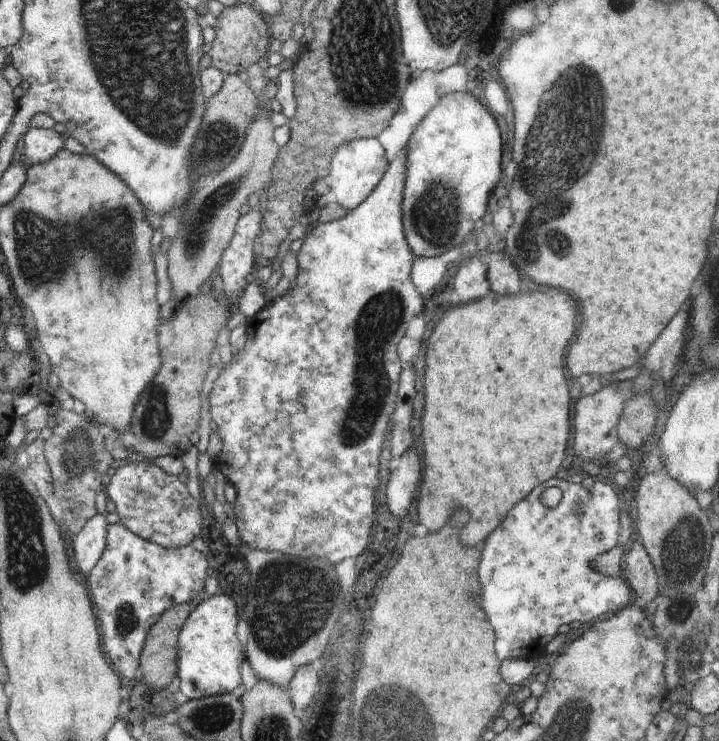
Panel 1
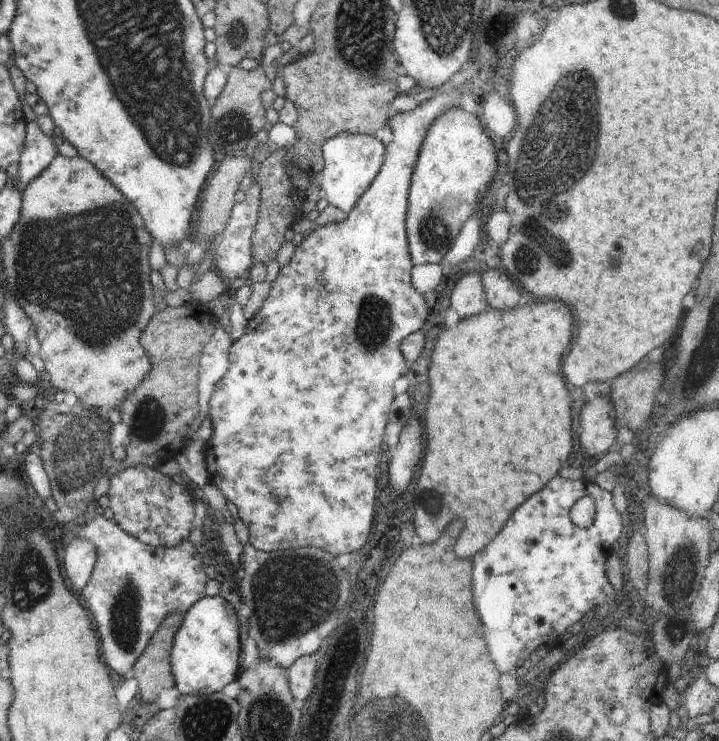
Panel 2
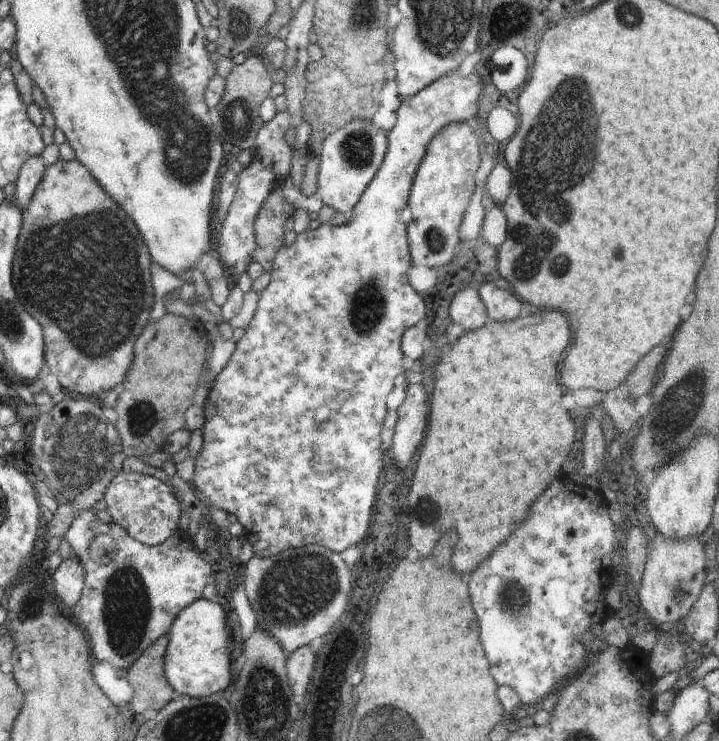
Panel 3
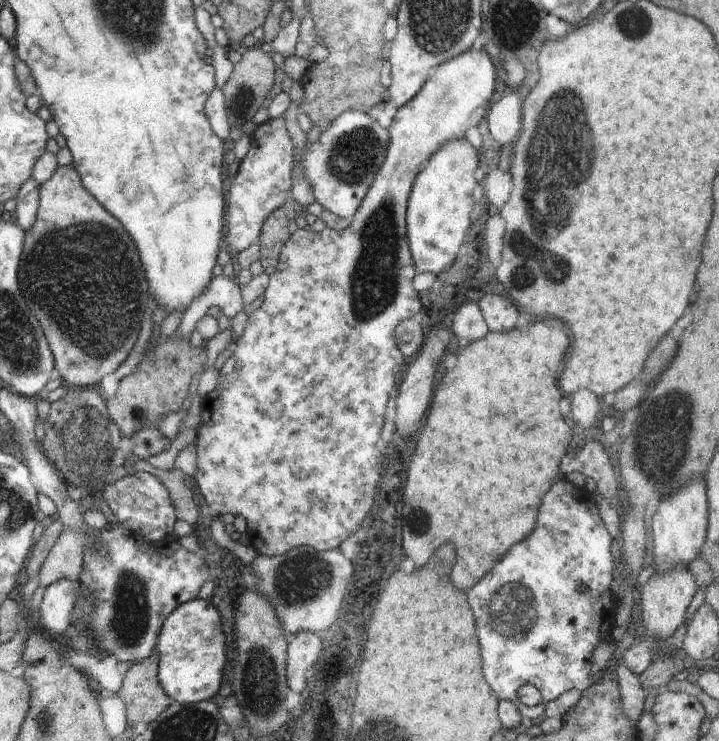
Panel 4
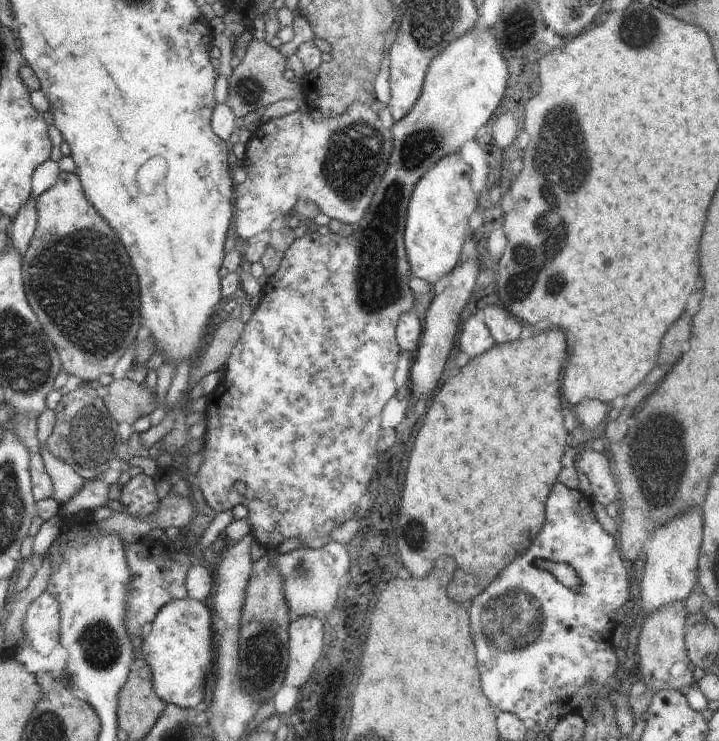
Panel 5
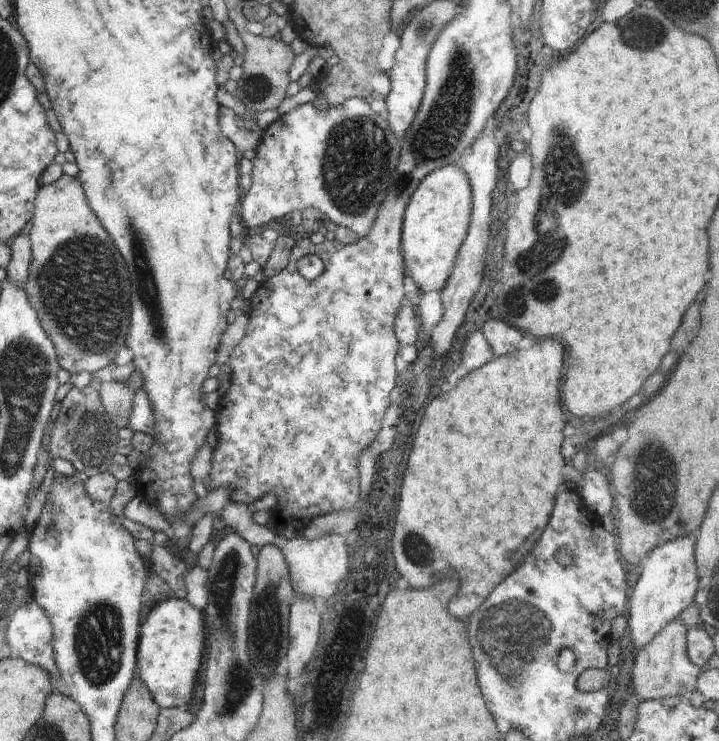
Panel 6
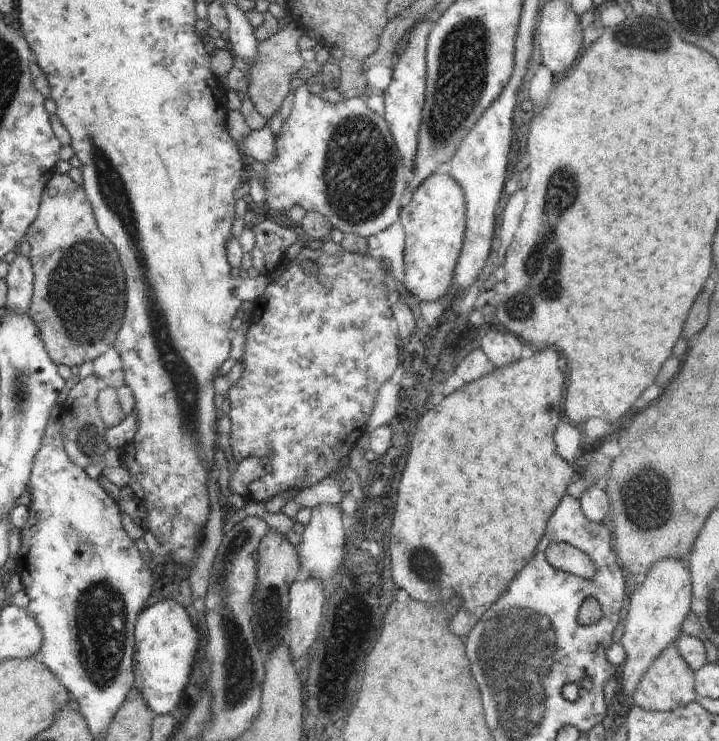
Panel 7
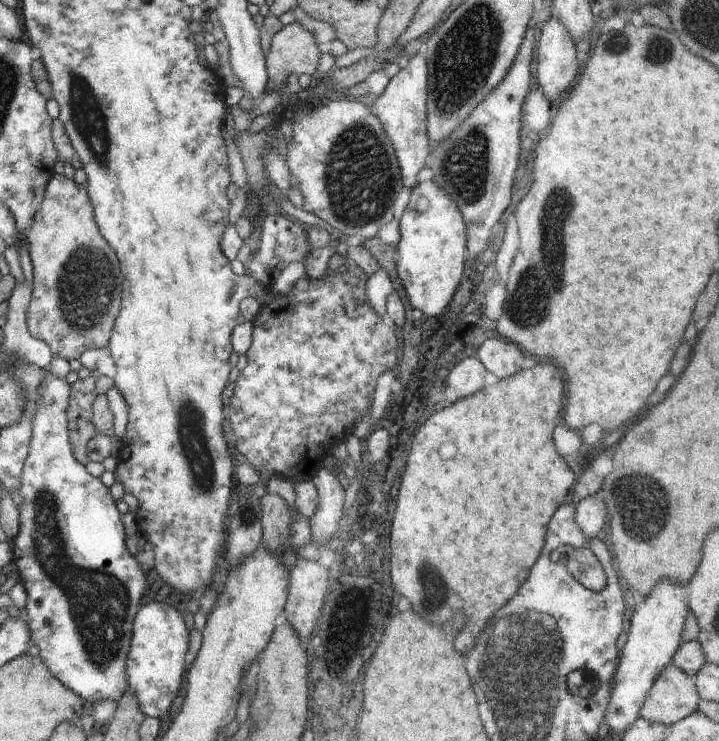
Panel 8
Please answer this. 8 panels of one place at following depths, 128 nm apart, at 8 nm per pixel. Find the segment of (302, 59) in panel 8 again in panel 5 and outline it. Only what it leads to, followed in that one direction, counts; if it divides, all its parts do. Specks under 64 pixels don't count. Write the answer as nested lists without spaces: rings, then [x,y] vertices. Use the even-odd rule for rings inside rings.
[[[252,39],[241,63],[232,68],[233,73],[228,79],[229,92],[225,103],[234,111],[237,118],[242,118],[249,112],[263,110],[278,100],[287,98],[298,100],[302,93],[300,86],[284,78],[285,68],[286,58],[278,51],[276,43],[269,44],[264,40]]]

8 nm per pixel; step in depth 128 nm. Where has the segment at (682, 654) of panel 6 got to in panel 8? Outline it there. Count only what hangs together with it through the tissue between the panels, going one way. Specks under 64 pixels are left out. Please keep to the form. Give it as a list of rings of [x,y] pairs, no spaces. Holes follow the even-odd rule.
[[[672,662],[656,678],[640,717],[652,724],[676,724],[697,711],[698,695],[693,680]]]

